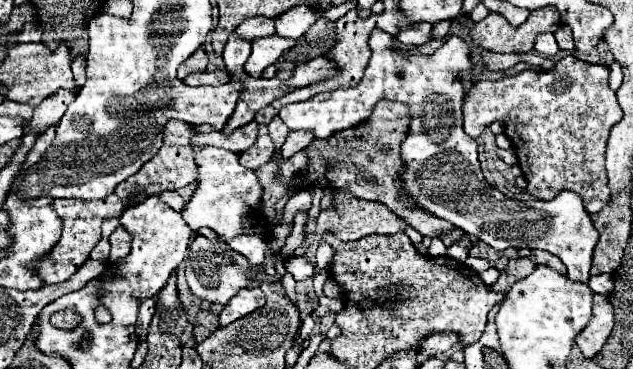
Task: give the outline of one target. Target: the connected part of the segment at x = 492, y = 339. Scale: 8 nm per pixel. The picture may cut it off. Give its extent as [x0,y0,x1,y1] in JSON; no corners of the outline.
[478,307,500,352]

